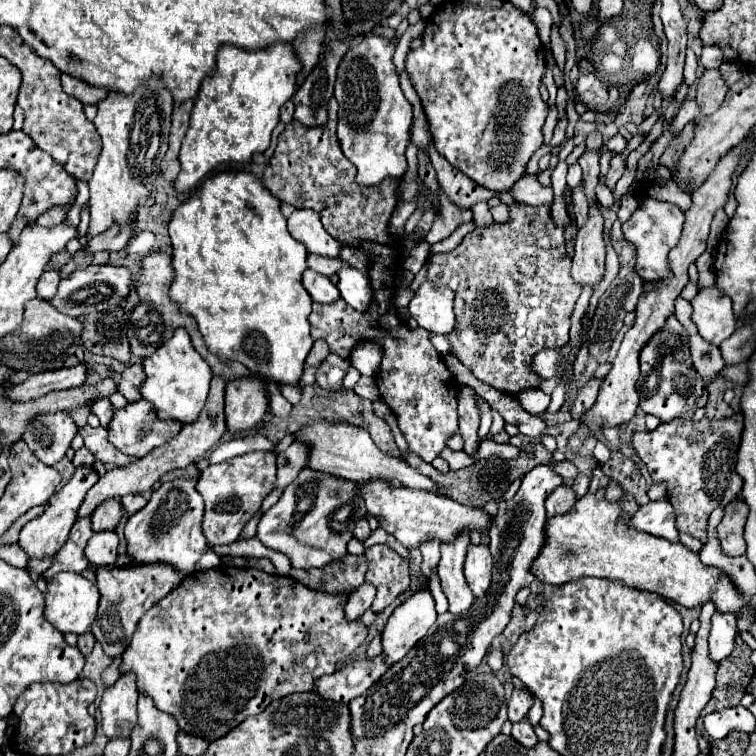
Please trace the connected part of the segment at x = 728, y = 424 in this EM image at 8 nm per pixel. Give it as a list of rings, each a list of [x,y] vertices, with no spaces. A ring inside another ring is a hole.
[[[738,411],[726,419],[706,419],[704,417],[700,421],[694,421],[694,419],[680,417],[680,419],[672,419],[668,423],[660,423],[654,431],[636,431],[632,437],[632,447],[634,447],[636,455],[646,463],[648,473],[652,475],[652,481],[666,483],[666,495],[668,495],[666,499],[674,507],[678,529],[682,533],[688,533],[688,535],[700,539],[702,543],[706,543],[706,539],[708,539],[706,523],[708,523],[710,513],[720,505],[728,505],[742,491],[742,477],[736,473],[736,453],[738,453],[742,429],[744,429],[744,415]]]

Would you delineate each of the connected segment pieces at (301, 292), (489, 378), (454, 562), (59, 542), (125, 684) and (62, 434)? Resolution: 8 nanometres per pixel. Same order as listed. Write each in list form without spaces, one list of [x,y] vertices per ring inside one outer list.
[[[216,173],[174,211],[168,231],[174,247],[172,267],[176,271],[170,297],[182,313],[196,319],[208,349],[224,363],[238,361],[252,373],[270,377],[280,387],[298,385],[304,361],[314,345],[308,321],[312,297],[302,285],[302,273],[308,269],[308,251],[288,233],[280,201],[252,173]]]
[[[512,203],[510,205],[510,219],[502,225],[494,223],[490,229],[474,229],[472,233],[468,233],[462,243],[448,253],[432,253],[428,257],[428,271],[426,277],[432,279],[434,285],[444,285],[450,287],[456,297],[454,297],[454,313],[456,313],[456,329],[452,329],[452,333],[448,333],[448,343],[452,347],[452,353],[460,359],[460,363],[464,367],[468,367],[472,371],[472,375],[476,379],[480,379],[482,383],[492,385],[494,389],[502,391],[502,393],[510,393],[516,395],[528,387],[540,387],[540,377],[536,377],[536,373],[532,373],[532,357],[536,355],[536,351],[546,349],[546,347],[562,347],[568,343],[568,333],[570,333],[570,315],[572,309],[576,305],[576,299],[580,297],[580,287],[572,281],[570,277],[570,257],[566,255],[566,245],[564,245],[564,229],[556,227],[552,217],[550,217],[550,207],[530,207],[530,205],[522,205],[522,203]]]
[[[462,533],[454,543],[440,545],[442,559],[438,563],[438,575],[444,595],[450,603],[450,613],[466,613],[474,605],[474,595],[468,589],[466,577],[464,577],[464,557],[468,549],[468,533]]]
[[[82,467],[82,469],[76,469],[76,473],[74,473],[74,477],[68,481],[68,485],[64,485],[58,493],[54,493],[54,495],[50,497],[48,509],[46,509],[40,517],[32,519],[30,523],[26,523],[26,525],[22,527],[18,545],[28,553],[30,559],[56,557],[58,549],[60,549],[60,547],[66,543],[66,539],[68,539],[68,531],[70,531],[70,527],[74,525],[74,521],[76,521],[76,511],[78,511],[78,507],[80,507],[84,495],[88,493],[88,489],[90,489],[96,481],[98,481],[98,475],[96,475],[94,469],[84,469],[84,467]]]
[[[126,673],[112,687],[104,691],[100,711],[102,711],[102,729],[108,739],[130,737],[136,725],[136,677]]]
[[[52,413],[36,417],[28,425],[22,439],[38,459],[42,459],[46,465],[54,465],[66,457],[66,451],[76,435],[78,425],[68,413]]]

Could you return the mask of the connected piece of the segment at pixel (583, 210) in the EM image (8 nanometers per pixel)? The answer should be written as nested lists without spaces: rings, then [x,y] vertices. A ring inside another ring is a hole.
[[[582,185],[572,191],[572,215],[574,215],[574,223],[578,225],[578,229],[584,227],[584,221],[588,217],[588,203],[586,203]]]

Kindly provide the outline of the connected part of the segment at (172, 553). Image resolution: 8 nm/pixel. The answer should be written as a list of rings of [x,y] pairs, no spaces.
[[[176,479],[172,483],[164,483],[158,491],[152,493],[148,505],[130,515],[126,523],[126,551],[132,557],[132,563],[166,563],[180,571],[180,575],[196,573],[198,561],[208,551],[208,541],[200,529],[202,519],[204,499],[196,491],[196,479]]]

